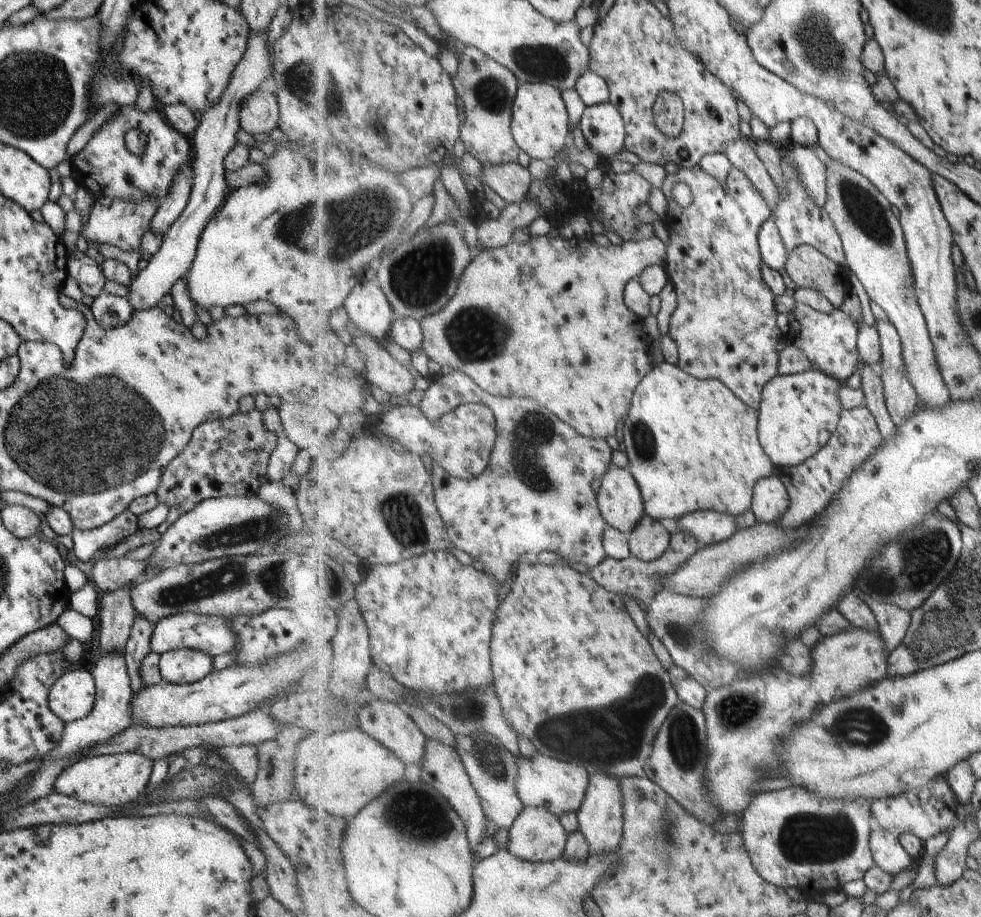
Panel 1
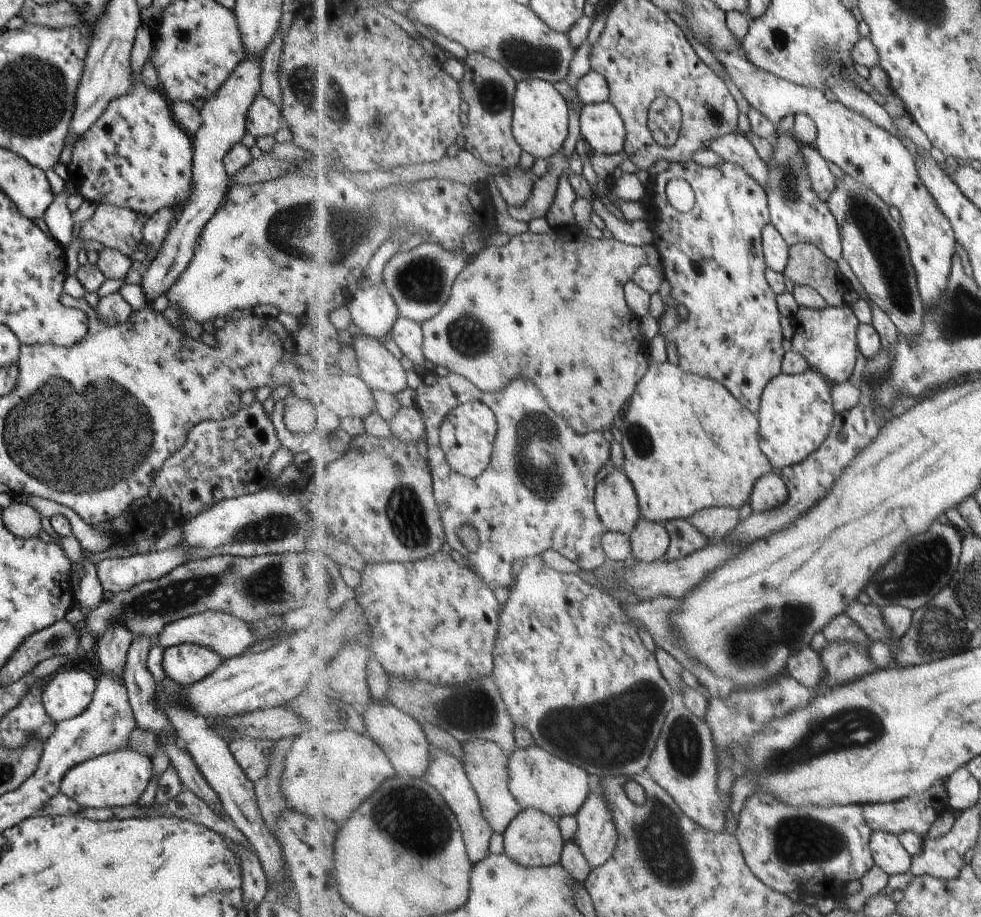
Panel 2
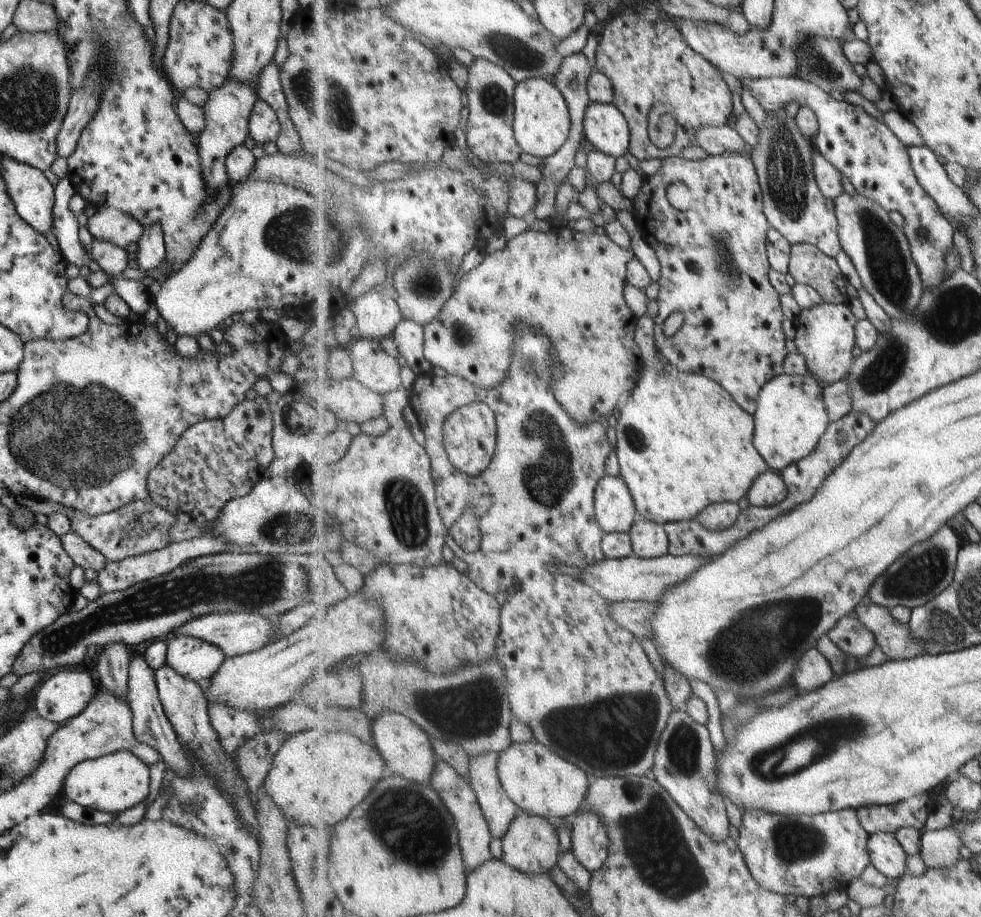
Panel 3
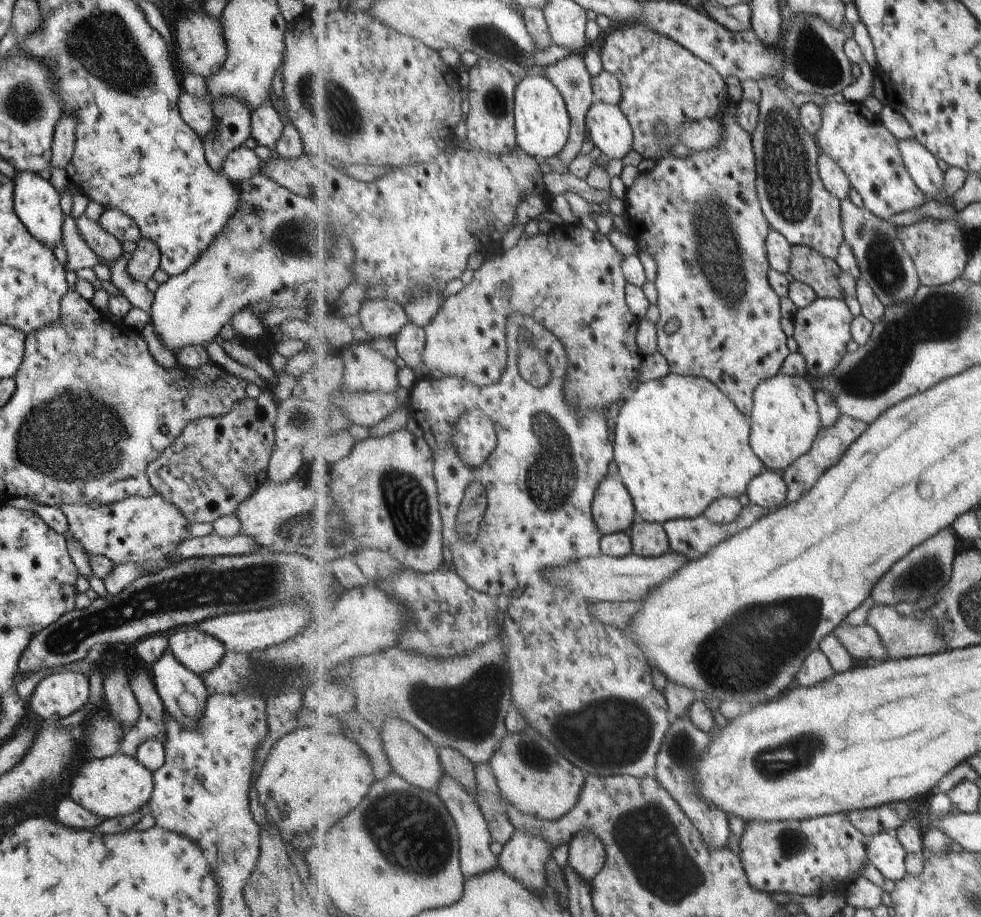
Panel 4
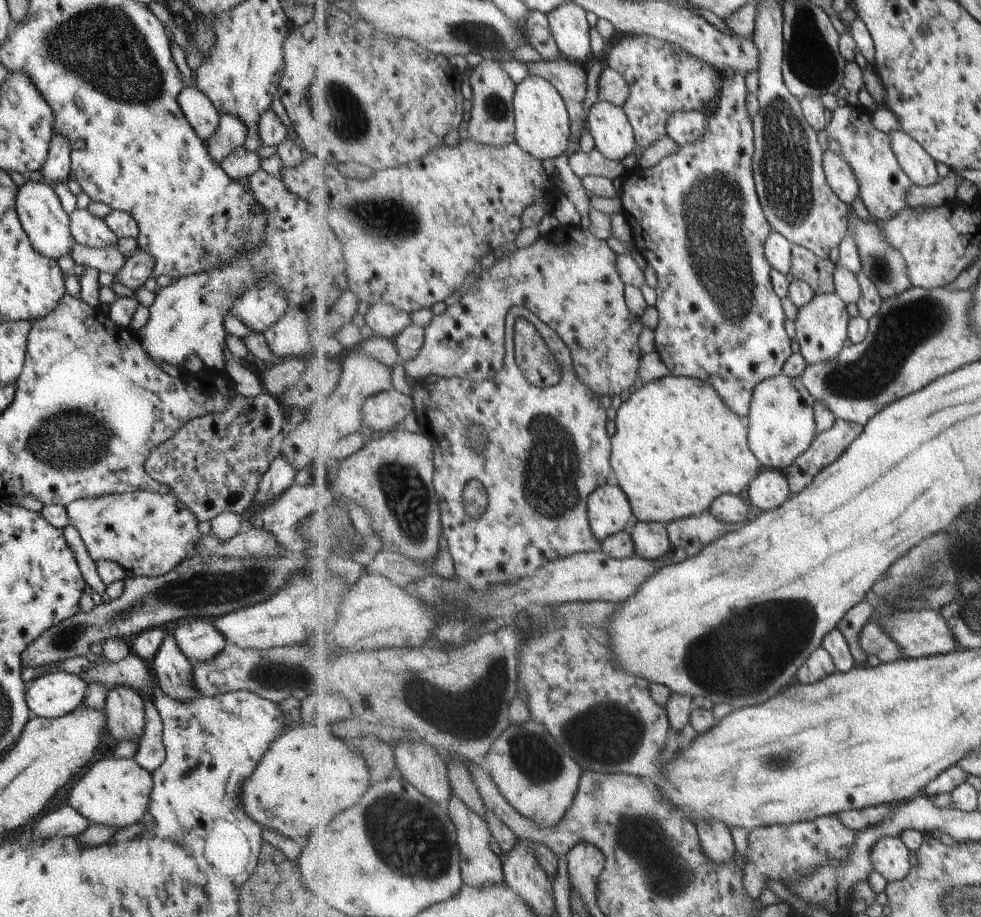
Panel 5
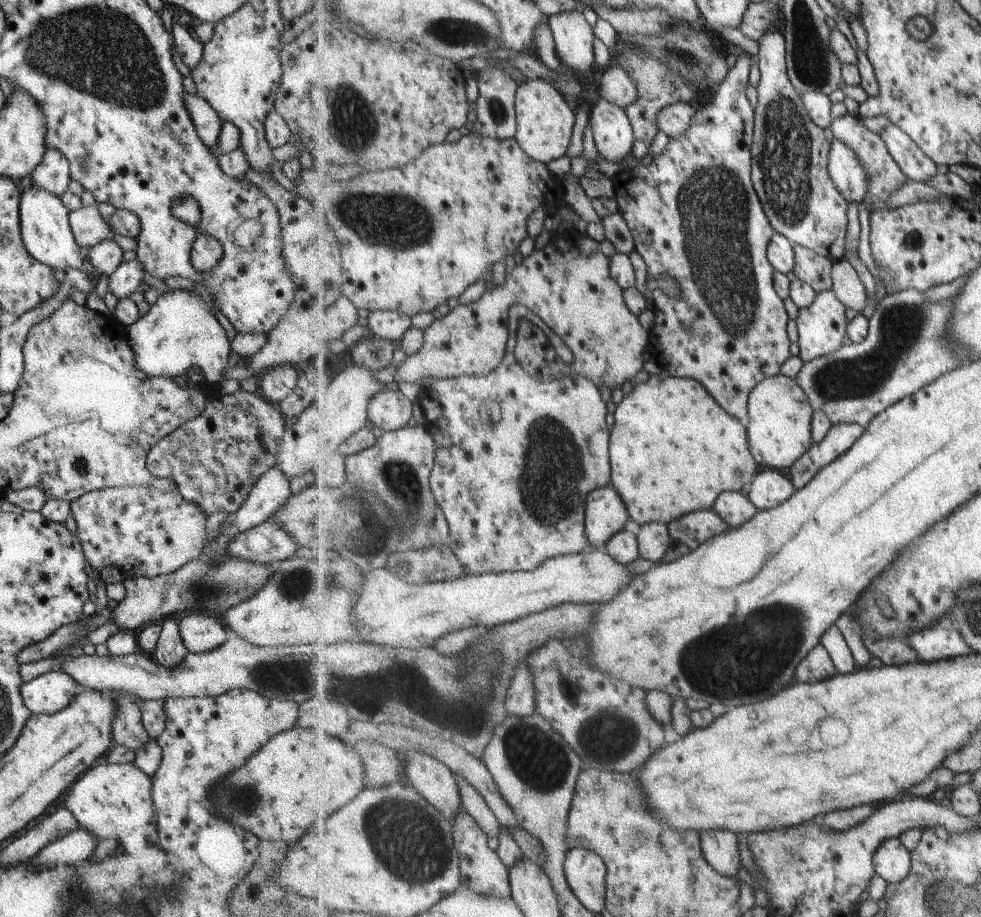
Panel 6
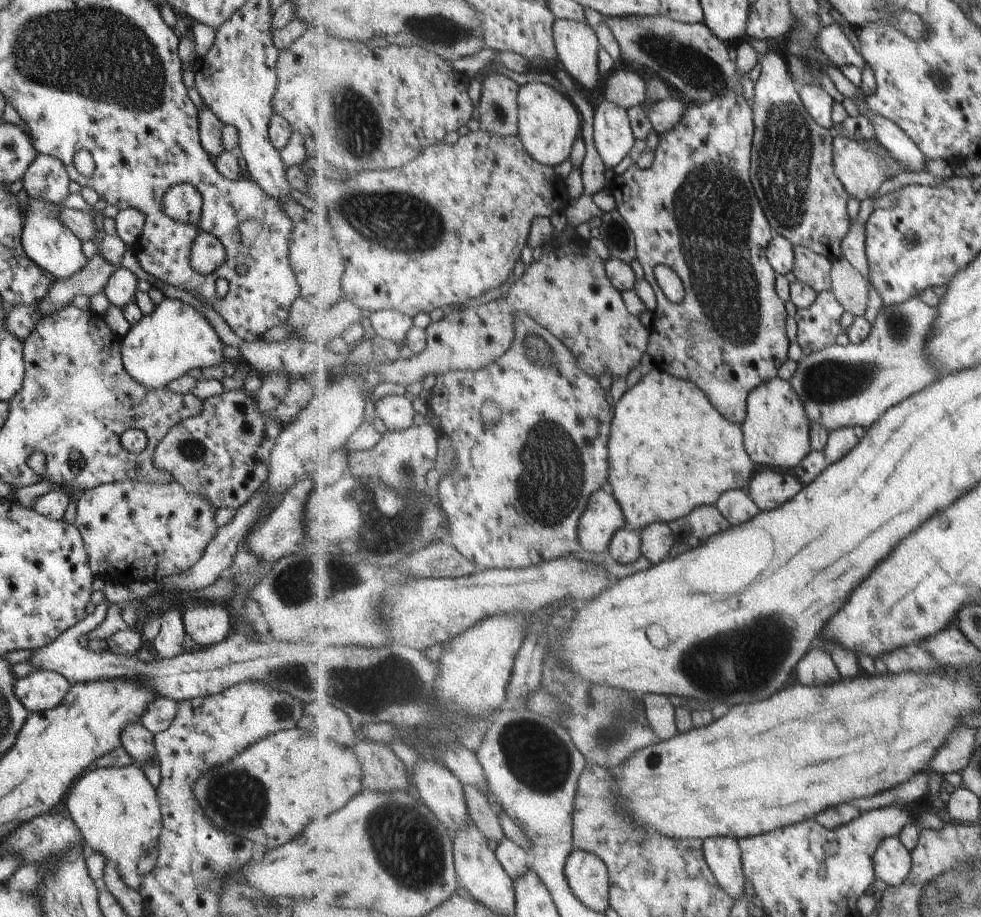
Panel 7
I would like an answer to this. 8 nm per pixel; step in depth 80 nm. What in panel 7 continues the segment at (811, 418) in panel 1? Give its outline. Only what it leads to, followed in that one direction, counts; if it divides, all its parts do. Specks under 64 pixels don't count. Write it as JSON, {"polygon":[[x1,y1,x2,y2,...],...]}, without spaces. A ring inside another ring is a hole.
{"polygon":[[773,378,748,398,748,416,742,425,747,453,754,464,775,468,797,468,811,452,811,422,803,400,791,382]]}

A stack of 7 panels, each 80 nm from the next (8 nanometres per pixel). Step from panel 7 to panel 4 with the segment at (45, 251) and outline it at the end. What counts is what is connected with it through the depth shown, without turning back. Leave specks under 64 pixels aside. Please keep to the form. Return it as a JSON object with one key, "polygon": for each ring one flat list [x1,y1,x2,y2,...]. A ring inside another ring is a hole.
{"polygon":[[15,172,12,179,13,202,12,206,17,219,25,226,32,238,39,240,49,250,61,244,61,226,63,226,63,212,59,207,59,196,55,188,47,180,33,172]]}

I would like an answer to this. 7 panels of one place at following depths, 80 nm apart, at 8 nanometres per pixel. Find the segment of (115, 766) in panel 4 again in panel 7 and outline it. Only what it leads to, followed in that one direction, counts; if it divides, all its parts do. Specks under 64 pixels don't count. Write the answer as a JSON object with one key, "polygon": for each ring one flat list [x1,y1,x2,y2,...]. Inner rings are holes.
{"polygon":[[137,765,111,768,92,766,88,768,70,786,69,792,65,796,65,808,67,808,67,814,71,821,78,829,87,851,95,850,101,854,104,857,105,865,115,870,118,870,119,864,127,864,129,868,133,868,141,858,141,850,155,846,157,836,159,842,161,814,156,793]]}

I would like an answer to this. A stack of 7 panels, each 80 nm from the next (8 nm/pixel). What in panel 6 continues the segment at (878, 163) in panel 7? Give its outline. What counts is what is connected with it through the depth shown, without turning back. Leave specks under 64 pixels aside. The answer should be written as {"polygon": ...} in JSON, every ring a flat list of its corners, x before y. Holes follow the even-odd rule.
{"polygon":[[841,140,832,141,829,172,847,202,864,203,870,192,871,176,867,174,863,162,859,162,855,150]]}

